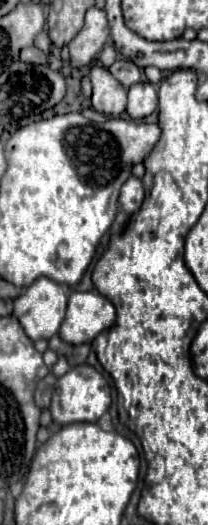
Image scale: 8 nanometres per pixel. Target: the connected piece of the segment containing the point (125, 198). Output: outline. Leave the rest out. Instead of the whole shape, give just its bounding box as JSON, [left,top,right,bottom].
[119,178,145,214]

